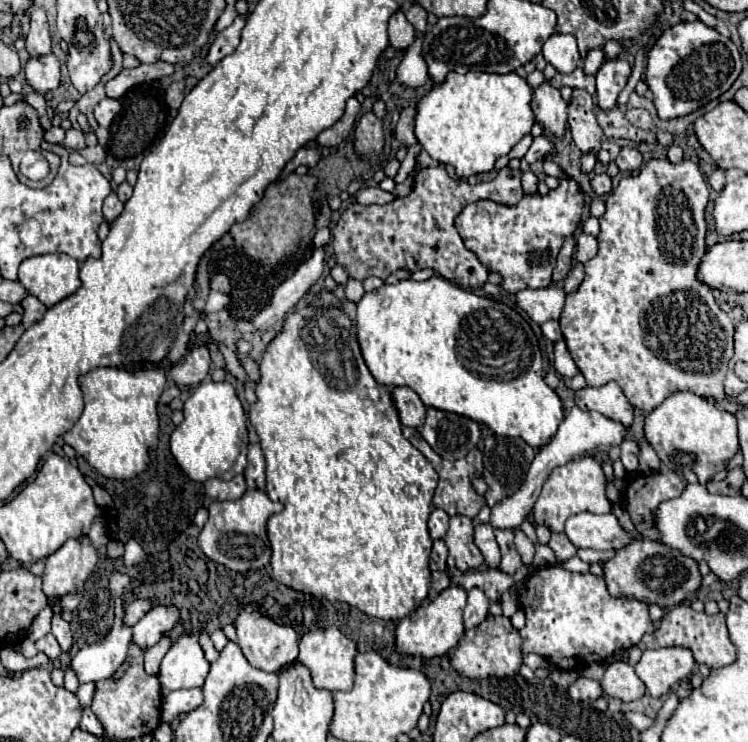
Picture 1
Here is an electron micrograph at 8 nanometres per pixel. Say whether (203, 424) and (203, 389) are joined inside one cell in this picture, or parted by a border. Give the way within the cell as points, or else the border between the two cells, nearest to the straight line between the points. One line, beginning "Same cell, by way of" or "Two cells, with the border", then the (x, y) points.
Same cell, by way of (204, 415)

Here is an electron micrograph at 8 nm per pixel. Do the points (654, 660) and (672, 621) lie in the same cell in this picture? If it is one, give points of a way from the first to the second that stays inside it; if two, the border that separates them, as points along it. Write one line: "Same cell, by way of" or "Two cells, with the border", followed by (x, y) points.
Two cells, with the border (643, 652), (647, 650), (661, 649), (666, 647), (683, 647), (686, 649), (690, 649), (692, 655), (694, 656), (695, 664), (697, 665)

